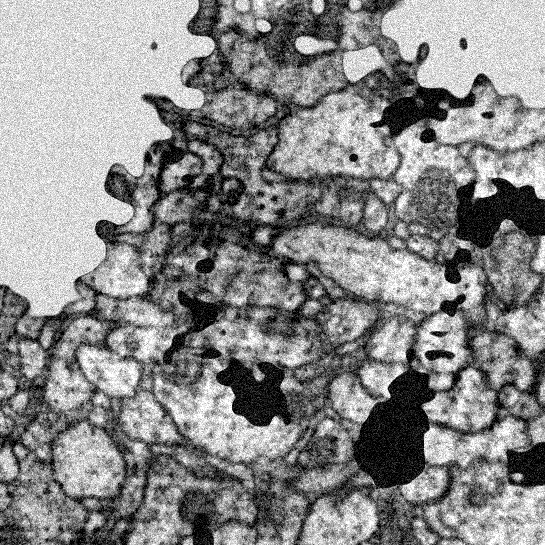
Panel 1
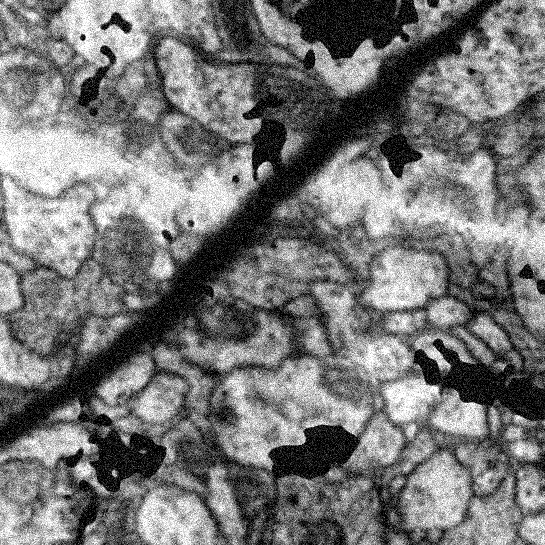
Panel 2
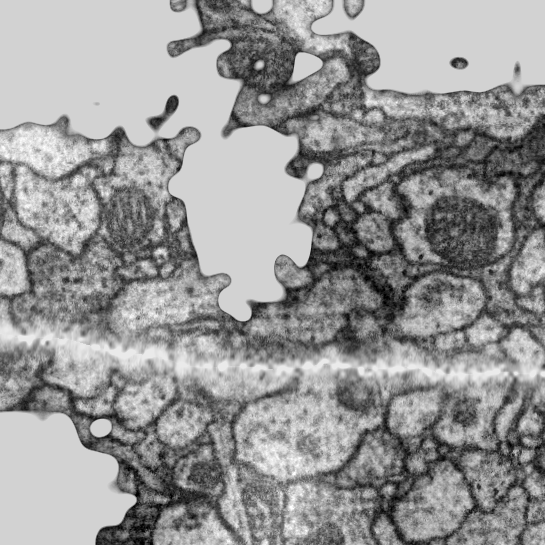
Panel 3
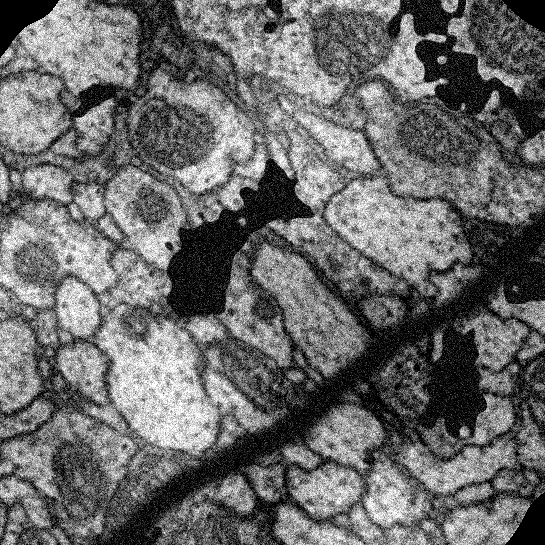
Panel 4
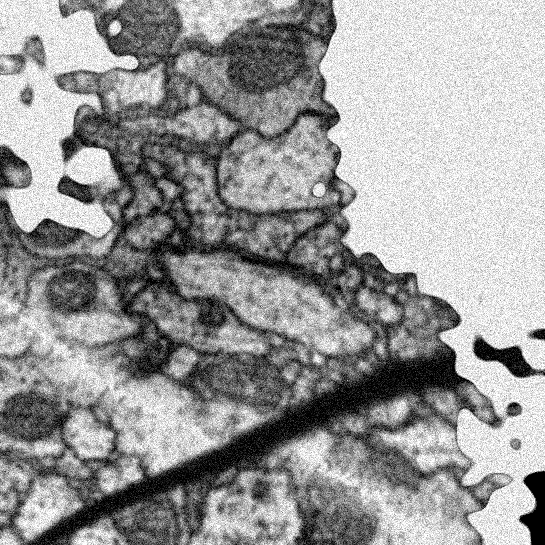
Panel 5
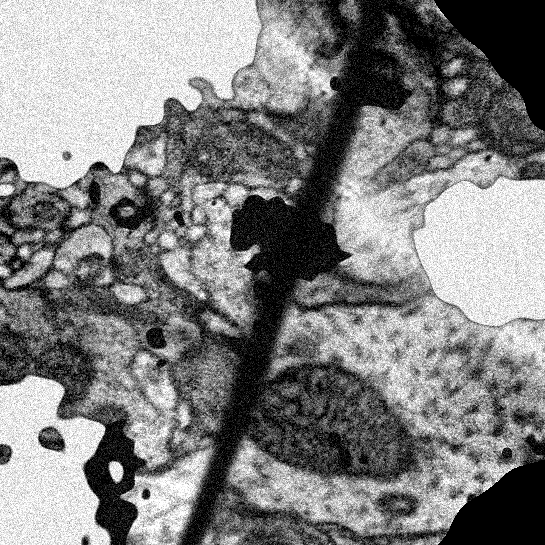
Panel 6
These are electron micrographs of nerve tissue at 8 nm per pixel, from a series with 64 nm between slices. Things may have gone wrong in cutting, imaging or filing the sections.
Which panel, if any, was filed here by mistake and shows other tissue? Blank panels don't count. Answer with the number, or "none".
6

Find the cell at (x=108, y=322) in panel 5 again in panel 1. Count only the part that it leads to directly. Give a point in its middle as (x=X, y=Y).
(x=115, y=271)

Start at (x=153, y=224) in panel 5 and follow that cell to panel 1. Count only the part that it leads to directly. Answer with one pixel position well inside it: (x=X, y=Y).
(x=176, y=209)

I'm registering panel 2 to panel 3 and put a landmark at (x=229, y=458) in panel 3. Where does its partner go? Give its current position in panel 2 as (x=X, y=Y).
(x=212, y=435)

